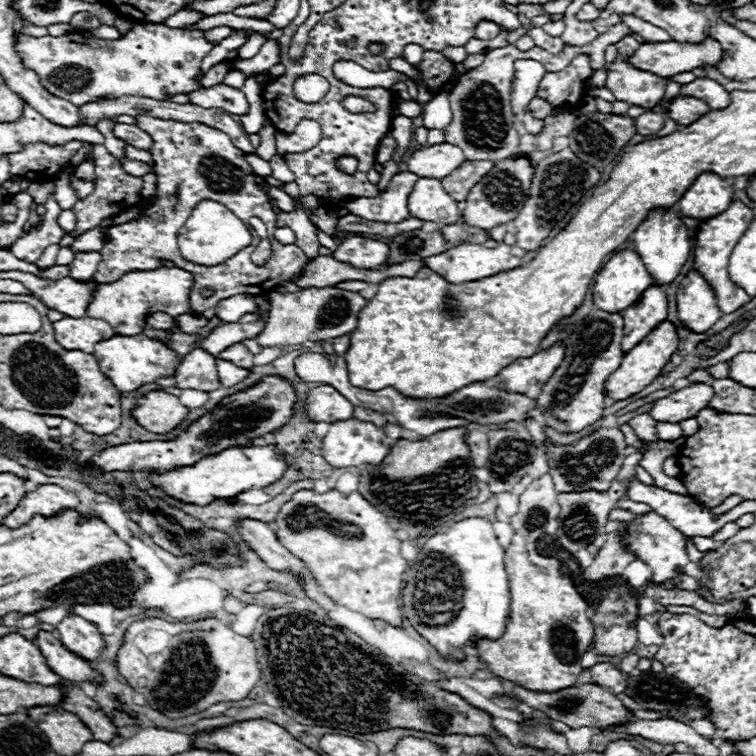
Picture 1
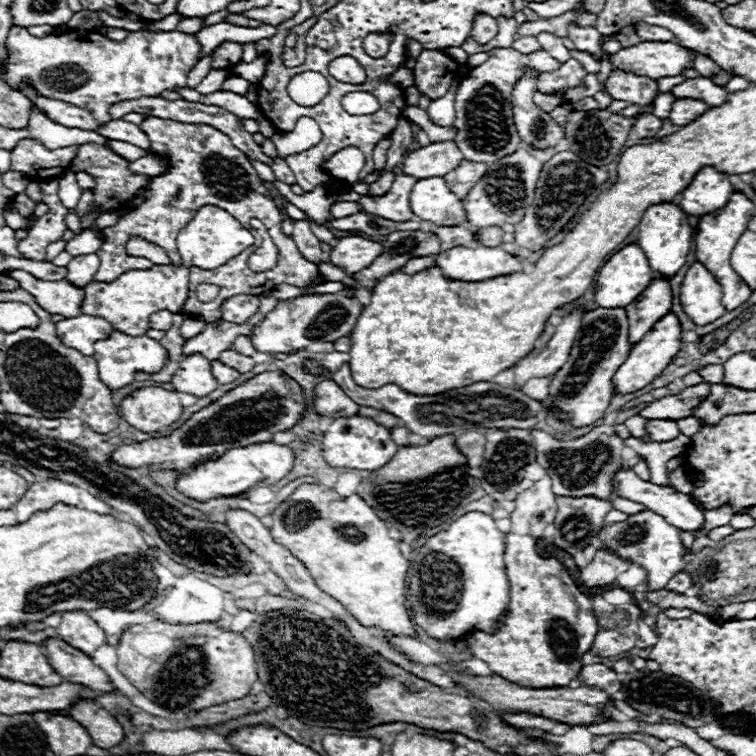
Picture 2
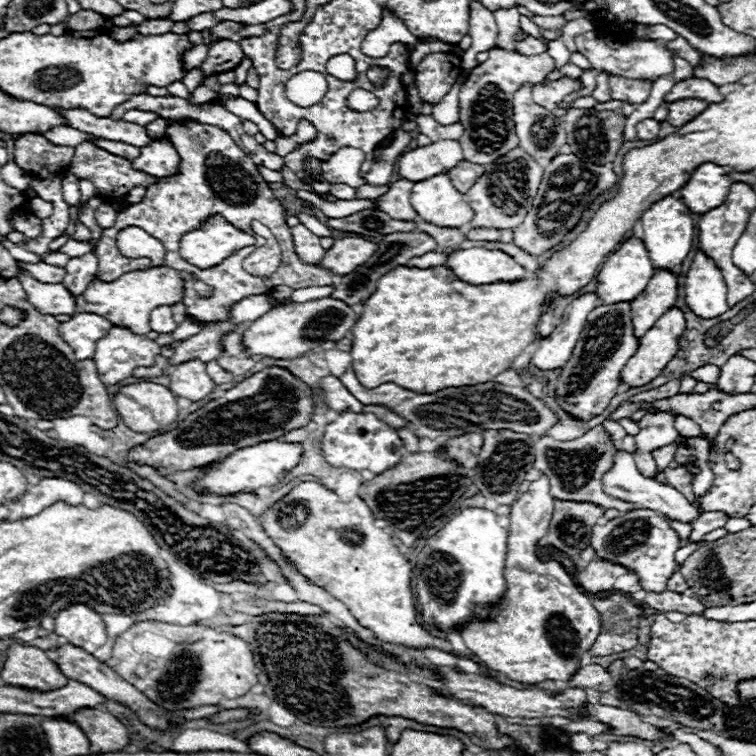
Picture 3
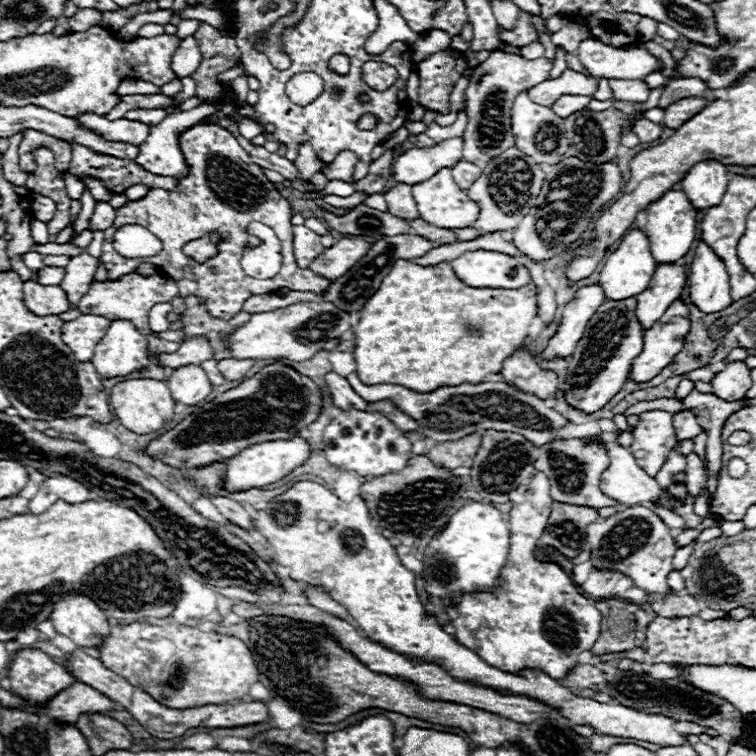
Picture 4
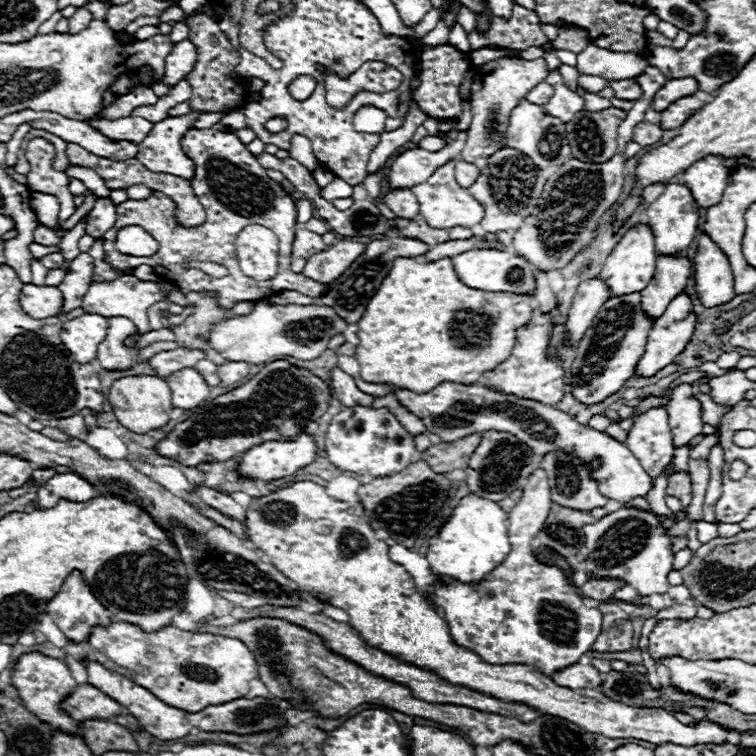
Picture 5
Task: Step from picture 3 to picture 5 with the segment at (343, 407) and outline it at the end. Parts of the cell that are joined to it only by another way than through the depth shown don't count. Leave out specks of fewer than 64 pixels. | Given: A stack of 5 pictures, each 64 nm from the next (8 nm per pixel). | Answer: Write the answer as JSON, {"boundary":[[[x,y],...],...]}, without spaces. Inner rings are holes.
{"boundary":[[[332,368],[330,372],[330,388],[332,388],[332,394],[340,400],[340,404],[344,406],[370,406],[374,402],[374,398],[368,398],[368,394],[360,392],[354,384],[354,378],[344,374],[342,370],[338,368]]]}

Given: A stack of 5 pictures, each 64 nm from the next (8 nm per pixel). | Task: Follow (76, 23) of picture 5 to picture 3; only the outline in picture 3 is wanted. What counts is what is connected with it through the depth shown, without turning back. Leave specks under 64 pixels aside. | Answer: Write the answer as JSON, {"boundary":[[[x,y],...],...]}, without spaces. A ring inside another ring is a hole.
{"boundary":[[[80,10],[76,14],[72,14],[68,20],[68,28],[70,30],[94,30],[94,28],[102,28],[104,26],[104,16],[94,12],[94,10]]]}

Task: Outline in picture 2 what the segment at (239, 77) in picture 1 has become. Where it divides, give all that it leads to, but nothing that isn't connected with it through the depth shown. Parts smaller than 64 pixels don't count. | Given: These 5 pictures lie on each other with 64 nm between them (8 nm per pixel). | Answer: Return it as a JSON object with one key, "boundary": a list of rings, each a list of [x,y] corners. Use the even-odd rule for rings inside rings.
{"boundary":[[[230,74],[230,76],[224,80],[224,84],[222,84],[222,90],[232,90],[232,92],[242,94],[242,96],[244,96],[246,88],[248,88],[248,82],[246,82],[242,76],[238,76],[238,74]]]}

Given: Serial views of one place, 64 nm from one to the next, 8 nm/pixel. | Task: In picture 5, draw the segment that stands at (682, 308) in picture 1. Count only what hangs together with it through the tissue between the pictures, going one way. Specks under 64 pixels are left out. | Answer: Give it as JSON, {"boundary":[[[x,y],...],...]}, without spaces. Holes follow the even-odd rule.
{"boundary":[[[702,234],[698,240],[698,252],[692,268],[696,294],[706,308],[726,304],[734,298],[734,276],[730,262],[706,234]]]}

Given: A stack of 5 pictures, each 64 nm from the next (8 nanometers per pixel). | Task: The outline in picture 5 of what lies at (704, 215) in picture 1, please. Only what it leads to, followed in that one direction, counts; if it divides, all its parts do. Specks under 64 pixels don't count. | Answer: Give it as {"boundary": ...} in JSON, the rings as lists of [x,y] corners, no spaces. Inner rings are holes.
{"boundary":[[[706,156],[688,168],[680,176],[680,182],[692,192],[694,202],[700,208],[710,208],[718,204],[724,194],[728,182],[728,168],[718,156]]]}

